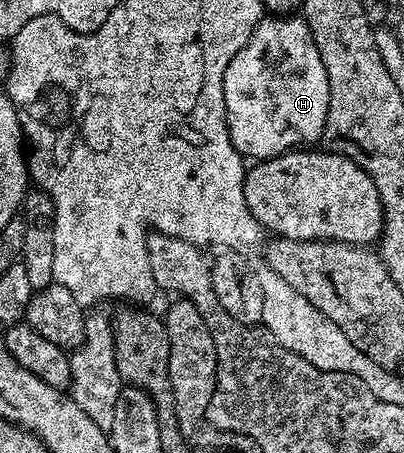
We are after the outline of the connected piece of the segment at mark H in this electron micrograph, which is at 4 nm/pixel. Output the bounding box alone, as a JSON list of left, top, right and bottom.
[224,16,330,160]

